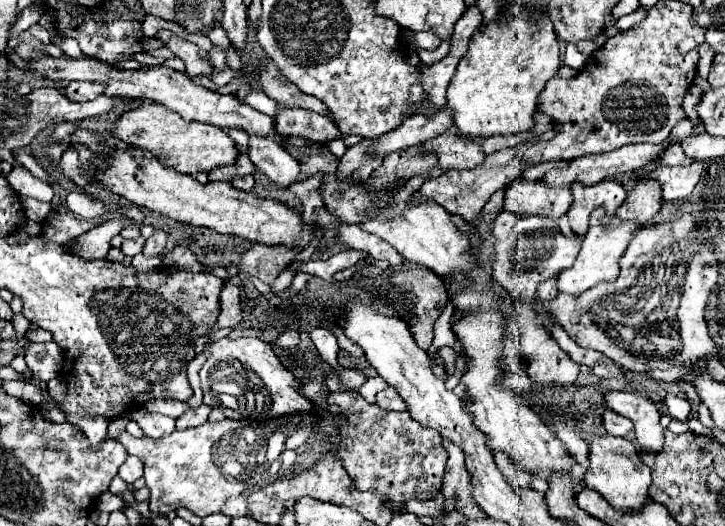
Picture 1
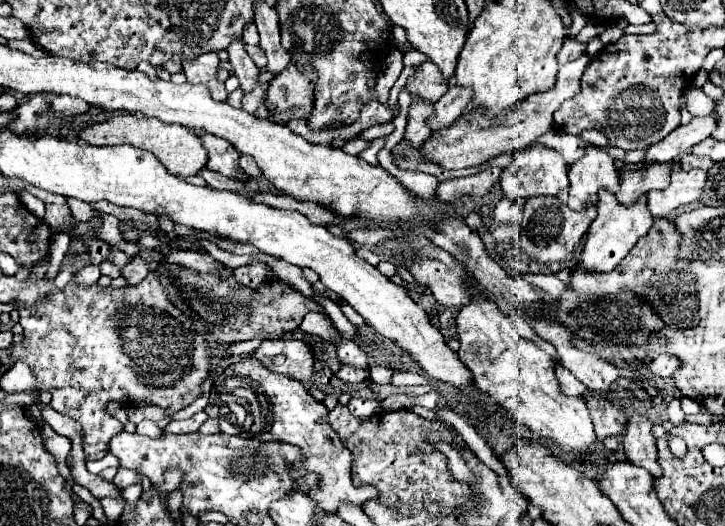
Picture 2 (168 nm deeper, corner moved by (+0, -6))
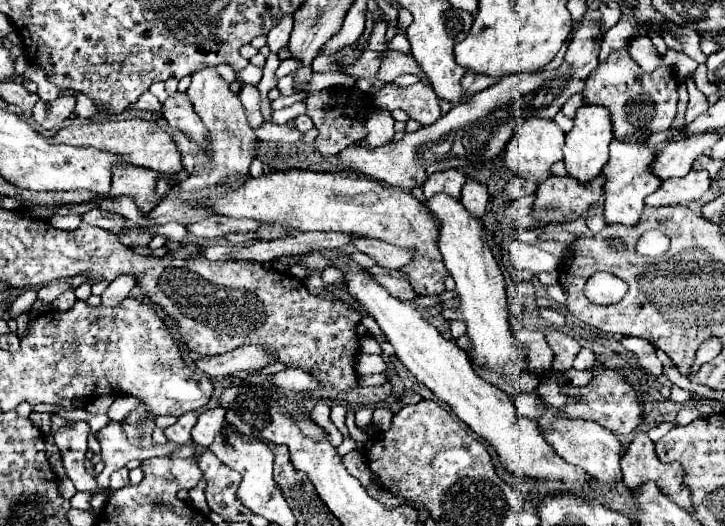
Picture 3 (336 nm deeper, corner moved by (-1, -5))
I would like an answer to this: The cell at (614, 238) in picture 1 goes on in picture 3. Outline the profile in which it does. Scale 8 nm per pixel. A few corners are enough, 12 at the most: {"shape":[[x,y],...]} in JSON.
{"shape":[[640,133],[610,143],[606,223],[636,225],[660,187]]}

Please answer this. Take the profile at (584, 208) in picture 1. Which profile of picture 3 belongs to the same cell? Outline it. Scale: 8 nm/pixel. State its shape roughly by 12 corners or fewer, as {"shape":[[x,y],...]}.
{"shape":[[582,105],[566,133],[572,177],[594,179],[608,163],[612,119]]}

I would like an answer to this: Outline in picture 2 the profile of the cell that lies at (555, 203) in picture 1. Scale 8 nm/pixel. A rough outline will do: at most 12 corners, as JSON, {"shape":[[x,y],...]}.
{"shape":[[545,146],[523,148],[503,170],[515,202],[569,188],[567,162]]}

